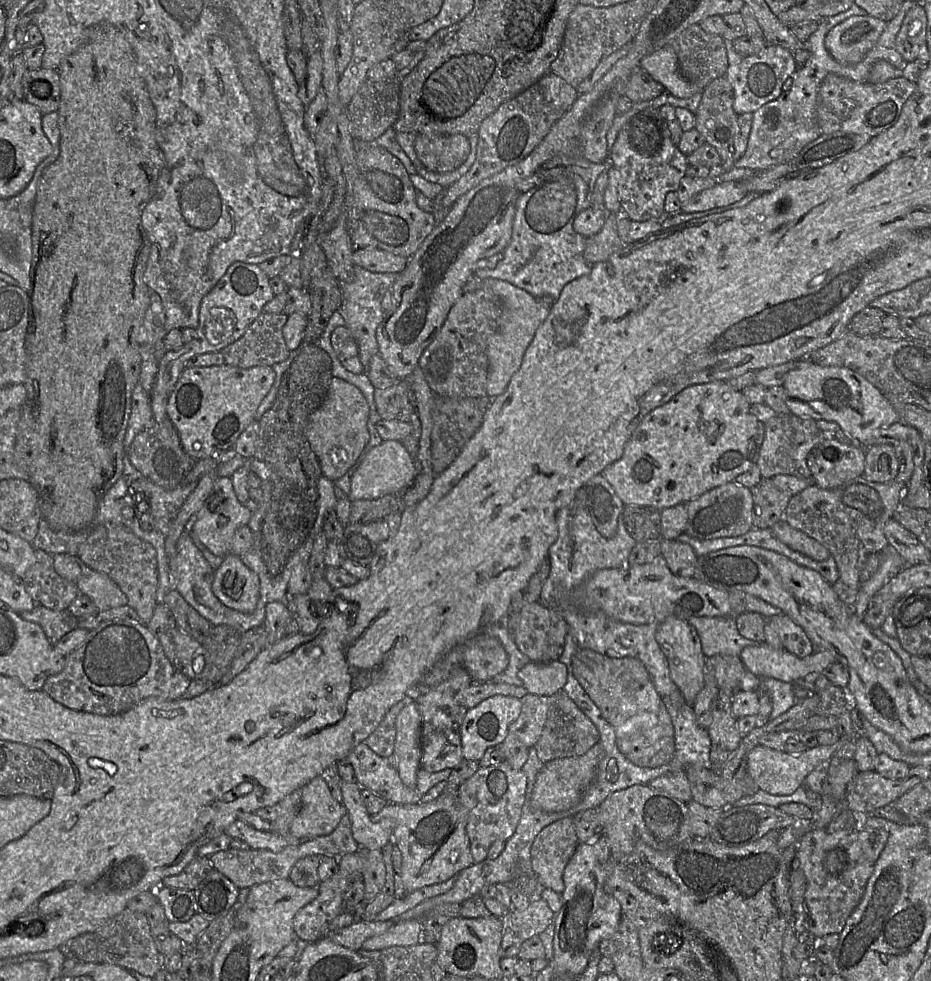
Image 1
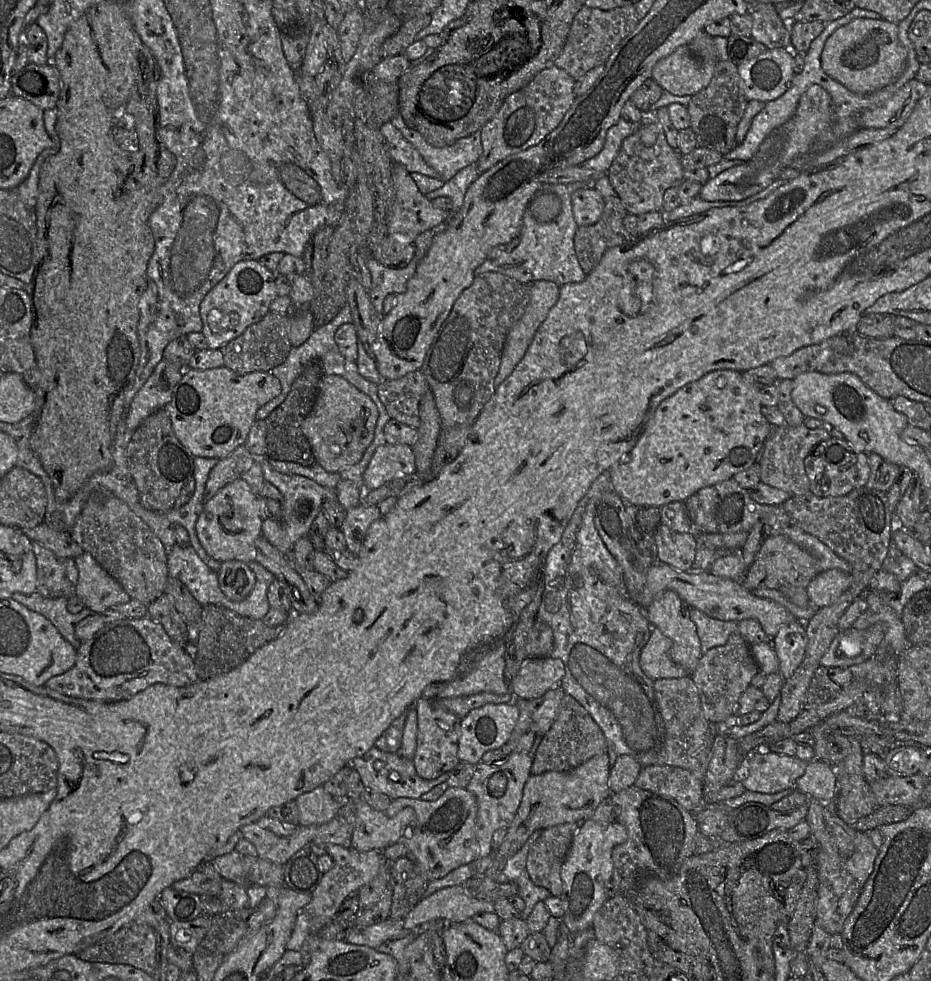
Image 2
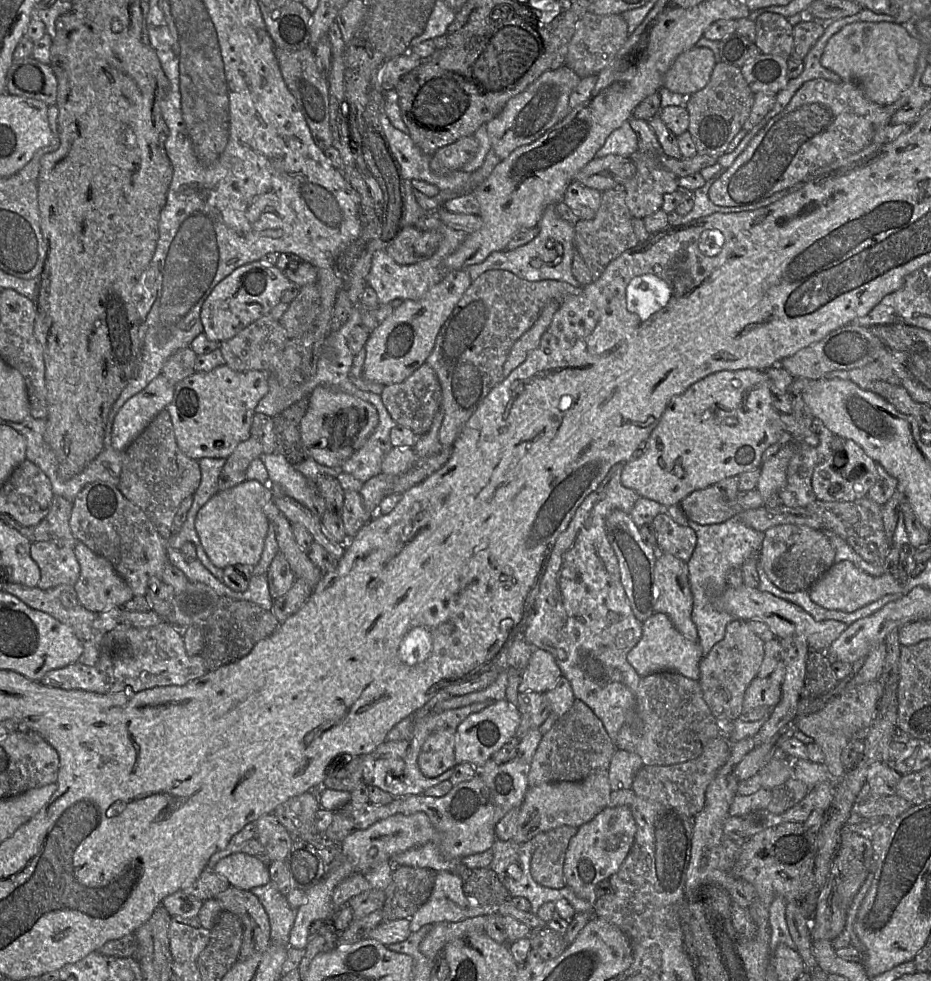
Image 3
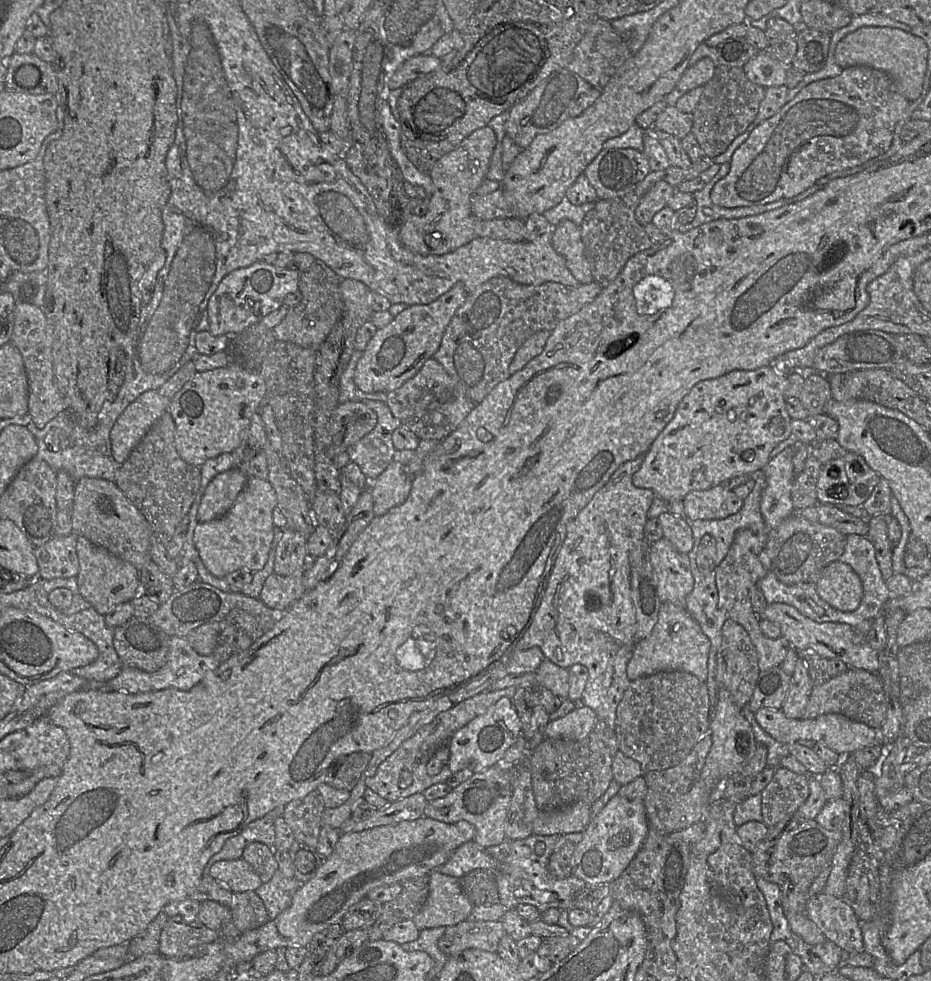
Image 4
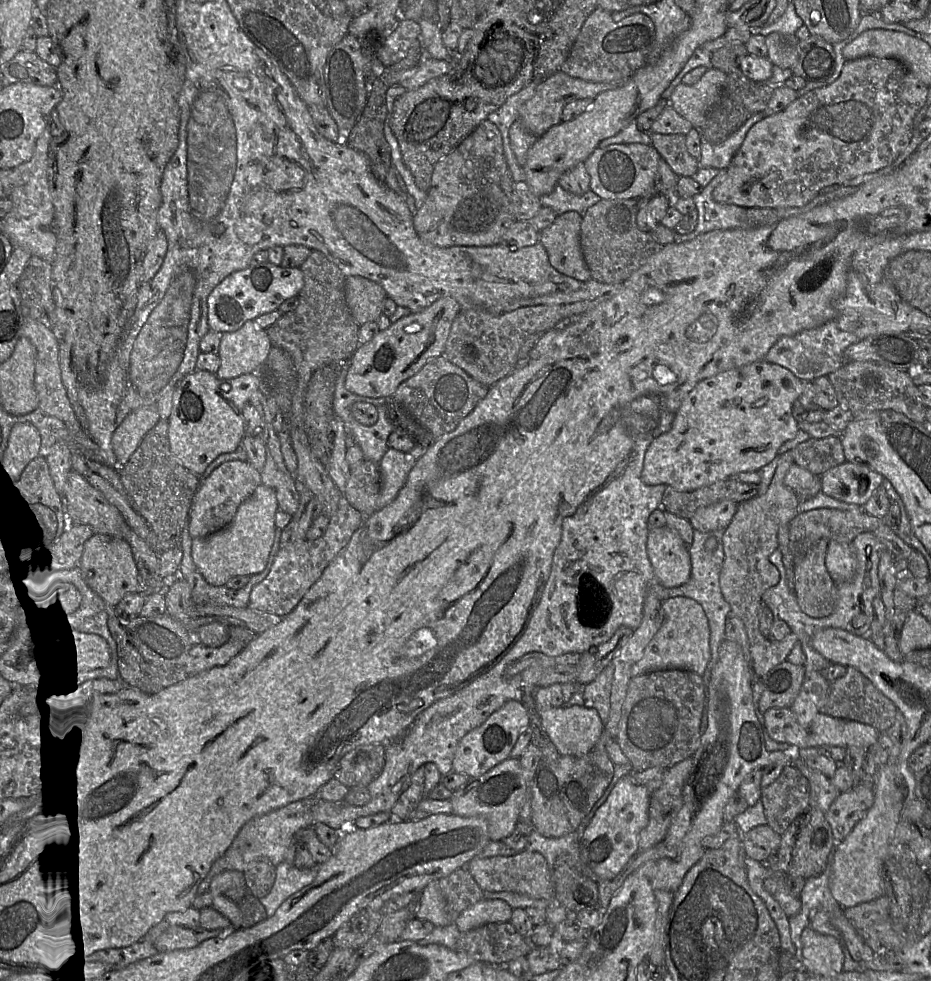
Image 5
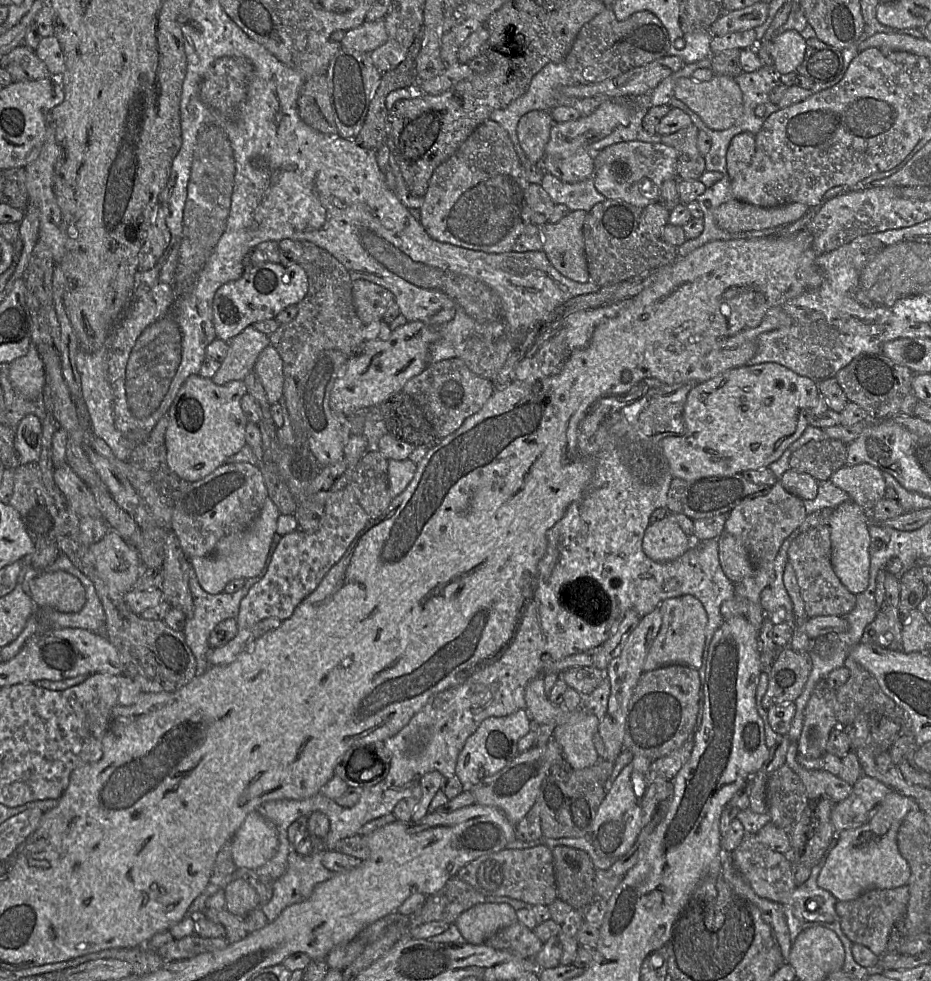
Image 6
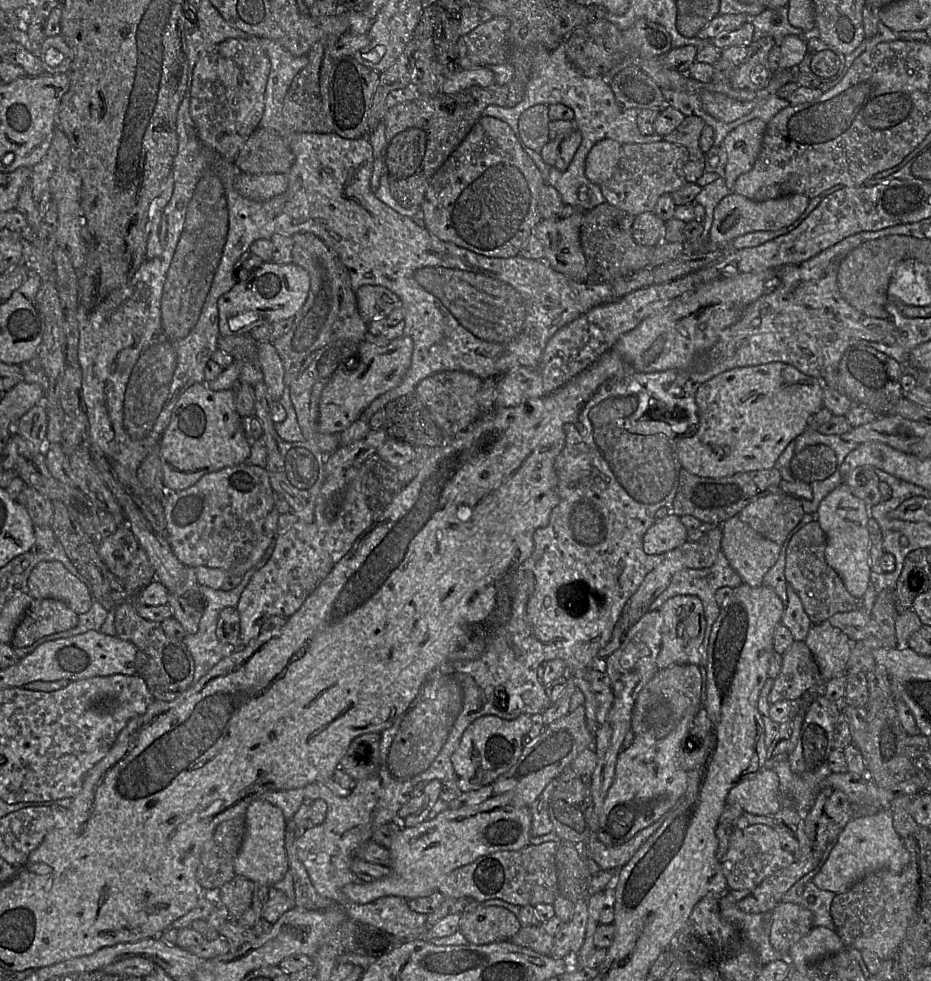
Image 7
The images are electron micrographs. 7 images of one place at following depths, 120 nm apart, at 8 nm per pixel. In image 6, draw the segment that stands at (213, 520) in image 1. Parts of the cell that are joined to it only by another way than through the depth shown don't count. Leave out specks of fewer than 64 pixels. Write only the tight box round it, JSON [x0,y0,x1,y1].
[189,496,279,594]

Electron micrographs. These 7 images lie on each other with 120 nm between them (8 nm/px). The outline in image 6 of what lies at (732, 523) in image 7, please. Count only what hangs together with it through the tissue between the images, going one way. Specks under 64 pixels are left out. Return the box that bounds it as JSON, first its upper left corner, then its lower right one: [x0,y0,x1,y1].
[718,532,753,582]

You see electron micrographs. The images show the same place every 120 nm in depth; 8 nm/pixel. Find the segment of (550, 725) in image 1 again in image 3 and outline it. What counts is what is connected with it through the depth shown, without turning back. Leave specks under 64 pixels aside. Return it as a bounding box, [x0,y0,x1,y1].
[528,699,616,785]

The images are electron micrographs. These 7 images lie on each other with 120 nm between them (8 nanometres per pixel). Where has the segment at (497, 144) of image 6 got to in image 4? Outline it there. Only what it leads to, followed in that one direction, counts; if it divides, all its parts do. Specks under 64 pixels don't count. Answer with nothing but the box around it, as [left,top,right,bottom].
[399,126,496,256]

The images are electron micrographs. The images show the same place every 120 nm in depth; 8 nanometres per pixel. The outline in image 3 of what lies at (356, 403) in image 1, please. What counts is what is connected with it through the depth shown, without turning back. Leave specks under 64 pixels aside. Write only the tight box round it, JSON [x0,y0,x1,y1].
[300,385,377,467]

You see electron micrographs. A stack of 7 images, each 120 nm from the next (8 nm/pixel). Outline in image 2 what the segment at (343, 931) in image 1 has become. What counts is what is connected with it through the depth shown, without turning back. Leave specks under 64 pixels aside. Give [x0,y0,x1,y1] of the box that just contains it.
[344,918,404,948]

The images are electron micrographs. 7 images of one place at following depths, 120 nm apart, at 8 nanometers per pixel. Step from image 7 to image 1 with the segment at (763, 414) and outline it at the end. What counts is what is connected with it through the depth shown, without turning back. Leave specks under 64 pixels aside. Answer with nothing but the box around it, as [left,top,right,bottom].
[602,381,764,510]

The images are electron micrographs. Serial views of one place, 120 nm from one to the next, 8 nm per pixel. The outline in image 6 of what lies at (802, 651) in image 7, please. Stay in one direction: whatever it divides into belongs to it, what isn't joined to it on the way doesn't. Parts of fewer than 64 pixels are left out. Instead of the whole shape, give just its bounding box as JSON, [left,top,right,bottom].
[762,646,812,712]

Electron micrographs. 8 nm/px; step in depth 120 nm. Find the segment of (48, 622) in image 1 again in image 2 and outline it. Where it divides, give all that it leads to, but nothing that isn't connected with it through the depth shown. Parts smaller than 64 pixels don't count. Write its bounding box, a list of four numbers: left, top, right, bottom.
[11,592,91,649]

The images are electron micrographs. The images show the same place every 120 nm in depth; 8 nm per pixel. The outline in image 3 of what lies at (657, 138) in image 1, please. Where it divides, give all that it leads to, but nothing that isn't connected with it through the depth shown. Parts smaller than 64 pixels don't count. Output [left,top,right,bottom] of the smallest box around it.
[623,150,679,219]

